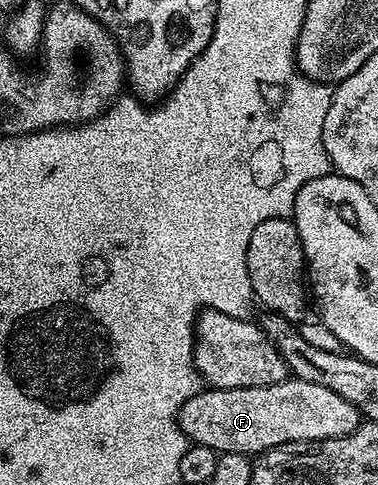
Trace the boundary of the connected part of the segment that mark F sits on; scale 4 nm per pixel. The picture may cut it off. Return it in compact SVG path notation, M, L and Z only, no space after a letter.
M287 378L268 386L207 387L188 398L178 413L178 424L187 441L219 454L261 454L276 445L296 441L335 440L354 432L361 423L361 413L346 398L326 386L297 378Z

